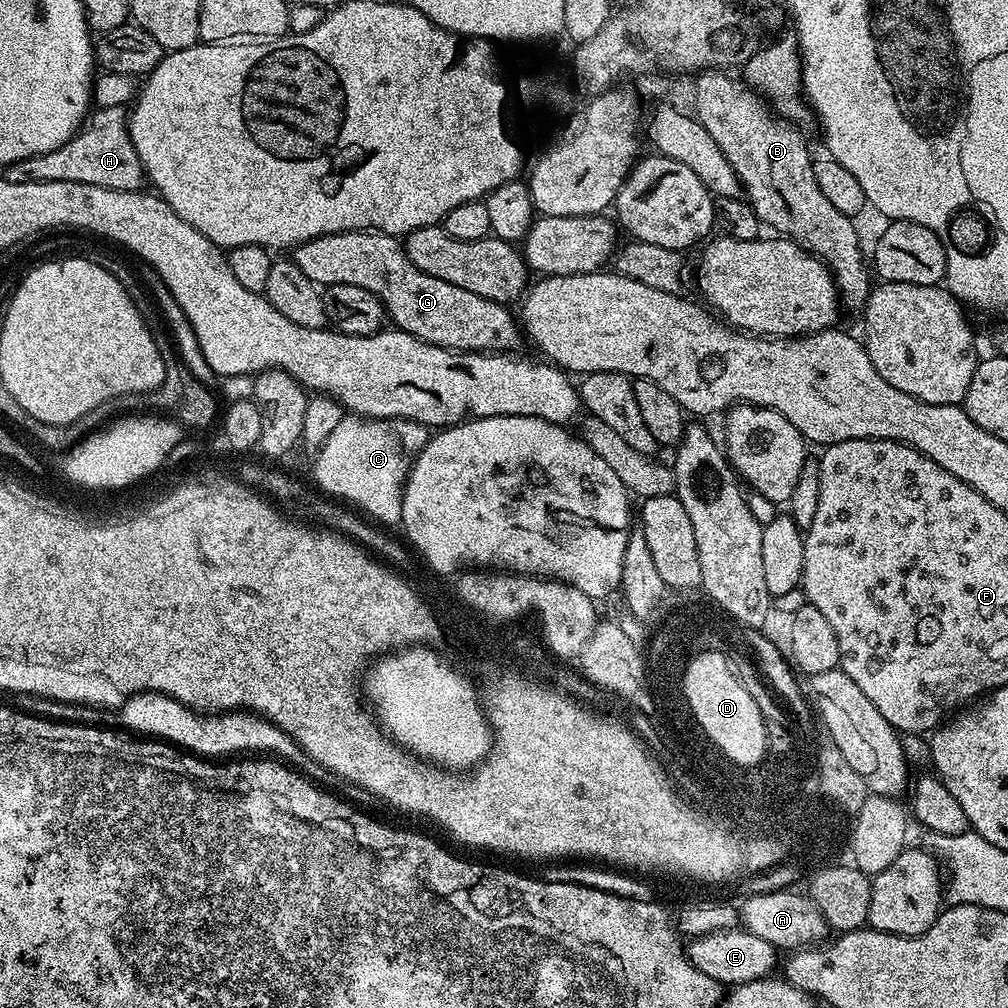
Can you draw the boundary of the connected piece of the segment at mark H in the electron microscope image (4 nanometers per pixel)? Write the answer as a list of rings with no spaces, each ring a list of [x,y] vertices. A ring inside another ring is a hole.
[[[118,106],[89,111],[76,135],[58,146],[58,150],[14,162],[3,169],[2,178],[6,182],[82,182],[86,186],[102,186],[123,192],[141,191],[146,184],[146,173],[134,150],[128,122],[125,109]]]

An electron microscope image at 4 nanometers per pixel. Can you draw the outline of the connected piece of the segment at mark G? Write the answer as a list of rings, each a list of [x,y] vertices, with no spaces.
[[[335,232],[319,236],[294,249],[296,265],[317,286],[345,284],[370,290],[384,304],[389,321],[401,332],[408,332],[419,340],[452,352],[511,353],[522,341],[522,328],[517,317],[508,313],[503,304],[478,298],[470,290],[450,286],[442,278],[422,274],[406,254],[397,237],[384,232]]]

